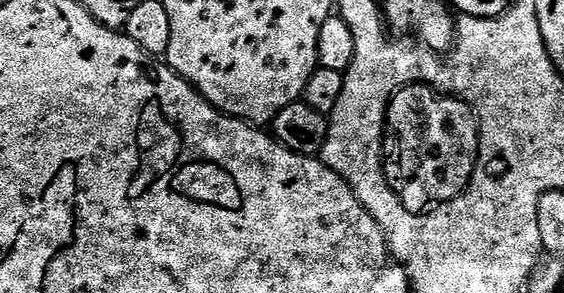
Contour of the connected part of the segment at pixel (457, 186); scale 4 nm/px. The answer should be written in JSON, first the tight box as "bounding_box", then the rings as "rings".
{"bounding_box":[384,84,480,212],"rings":[[[408,84],[402,91],[394,93],[391,102],[388,103],[388,119],[384,125],[384,177],[394,190],[396,197],[402,202],[402,206],[411,212],[426,212],[429,208],[435,208],[437,204],[445,204],[454,198],[458,198],[466,190],[466,186],[472,180],[476,169],[476,159],[480,156],[480,121],[477,120],[472,107],[452,94],[445,94],[427,84]]]}

